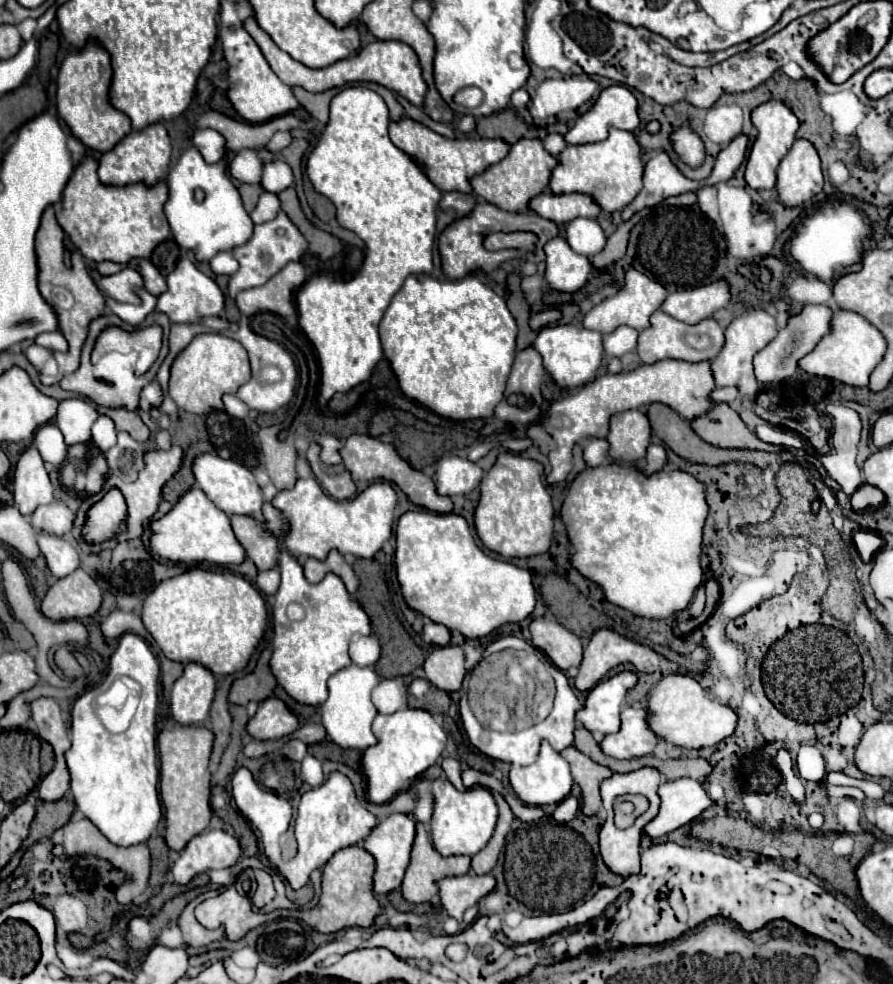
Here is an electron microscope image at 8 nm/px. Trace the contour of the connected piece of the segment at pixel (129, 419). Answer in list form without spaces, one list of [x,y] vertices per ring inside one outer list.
[[[103,409],[103,415],[109,415],[115,423],[115,429],[119,431],[127,431],[135,441],[145,443],[149,439],[149,427],[141,421],[141,417],[135,411],[125,411],[125,409]]]

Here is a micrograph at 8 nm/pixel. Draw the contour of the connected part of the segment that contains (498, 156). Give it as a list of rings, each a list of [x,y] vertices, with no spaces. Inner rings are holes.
[[[403,117],[399,123],[389,125],[389,137],[397,149],[407,153],[413,161],[417,161],[423,167],[429,181],[441,191],[471,193],[469,179],[473,175],[483,173],[489,165],[499,163],[509,153],[509,145],[501,139],[481,139],[481,137],[447,139],[407,117]]]

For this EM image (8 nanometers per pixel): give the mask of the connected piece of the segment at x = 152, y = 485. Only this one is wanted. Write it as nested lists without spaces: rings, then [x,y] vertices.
[[[171,445],[171,449],[163,451],[163,449],[155,449],[155,451],[145,451],[143,453],[143,459],[145,459],[145,467],[139,471],[139,477],[135,483],[125,483],[121,481],[119,477],[107,477],[105,485],[103,485],[103,491],[107,491],[111,485],[113,487],[119,487],[125,501],[127,501],[127,507],[129,507],[129,517],[127,517],[127,531],[121,533],[121,541],[125,539],[135,539],[135,537],[141,537],[143,529],[145,527],[145,519],[151,519],[153,513],[157,511],[157,505],[161,501],[161,487],[175,475],[175,471],[181,467],[181,459],[183,459],[183,449],[177,447],[177,445]]]

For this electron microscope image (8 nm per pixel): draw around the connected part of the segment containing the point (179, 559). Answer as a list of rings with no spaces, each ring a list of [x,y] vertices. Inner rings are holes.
[[[197,487],[185,491],[175,501],[171,511],[153,523],[151,551],[175,563],[209,561],[217,565],[231,565],[231,563],[241,563],[245,559],[245,549],[237,541],[229,517],[221,509],[217,509],[213,501],[209,501],[205,493]]]

